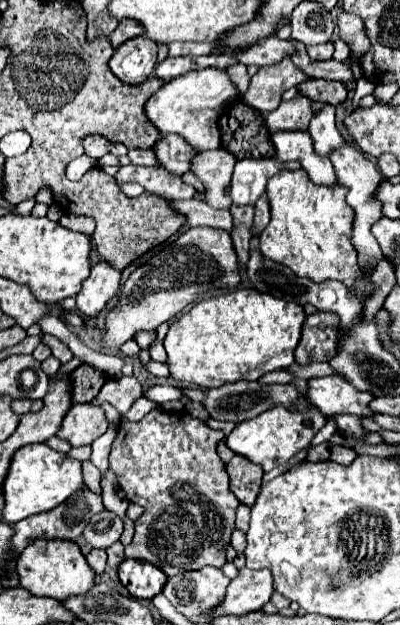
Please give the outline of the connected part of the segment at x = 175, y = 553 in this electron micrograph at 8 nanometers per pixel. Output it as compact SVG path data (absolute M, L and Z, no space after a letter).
M150 411L138 423L122 421L118 425L118 435L110 451L110 469L118 475L126 497L144 507L144 513L136 521L134 539L126 545L126 557L148 561L168 577L206 565L220 569L226 563L226 547L234 531L234 517L240 503L228 487L228 473L216 453L224 437L224 431L212 429L206 421L194 419L190 413L182 411Z

